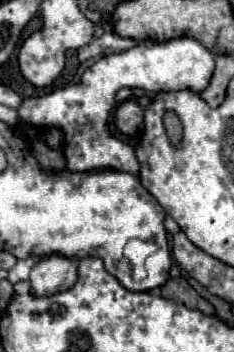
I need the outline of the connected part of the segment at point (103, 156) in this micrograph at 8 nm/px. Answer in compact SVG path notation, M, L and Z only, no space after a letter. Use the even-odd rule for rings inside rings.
M175 38L167 42L143 40L131 50L103 56L95 62L81 78L79 84L65 86L63 90L55 90L43 98L27 98L19 108L21 122L33 126L55 126L63 132L63 153L66 168L71 172L91 172L97 168L105 170L121 170L129 174L139 172L139 162L129 144L111 138L107 130L107 120L111 116L113 96L119 88L141 88L147 92L161 90L181 90L191 88L195 92L203 92L209 86L209 80L215 70L215 56L195 38Z

